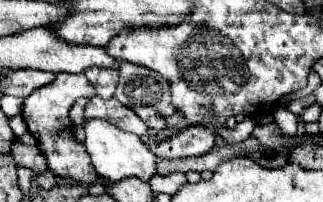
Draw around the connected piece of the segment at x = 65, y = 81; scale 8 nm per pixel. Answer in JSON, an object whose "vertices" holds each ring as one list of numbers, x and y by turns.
{"vertices":[[58,73,56,79,44,87,34,89,28,97,24,97,24,109,22,109,22,117,30,129,30,133,36,137,38,145,44,149,46,159,48,159,48,167,62,177,72,177,76,181,84,181,84,183,92,183,98,175,94,171,94,167,90,165,90,157,86,155,84,145,76,143,72,137,72,127,66,125,66,115,70,111,70,105,74,105,76,99,80,97,94,97,94,85,86,79,84,73]]}

